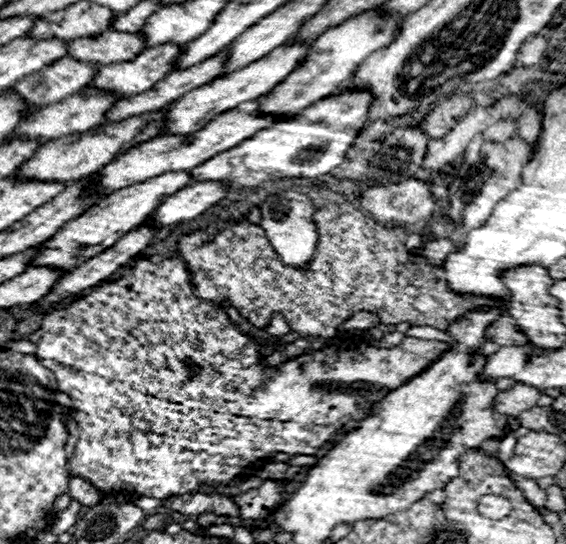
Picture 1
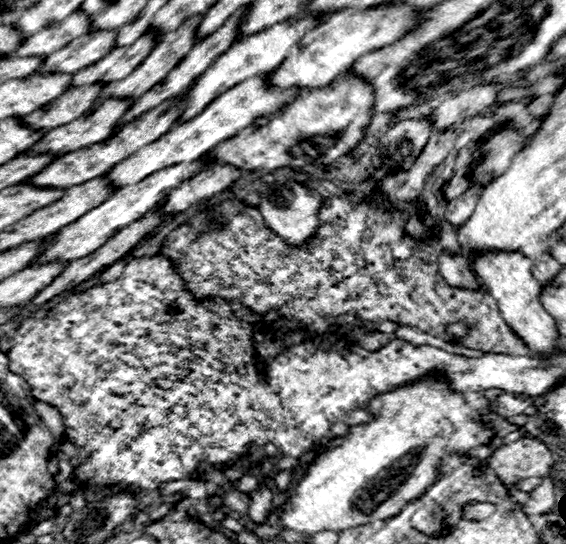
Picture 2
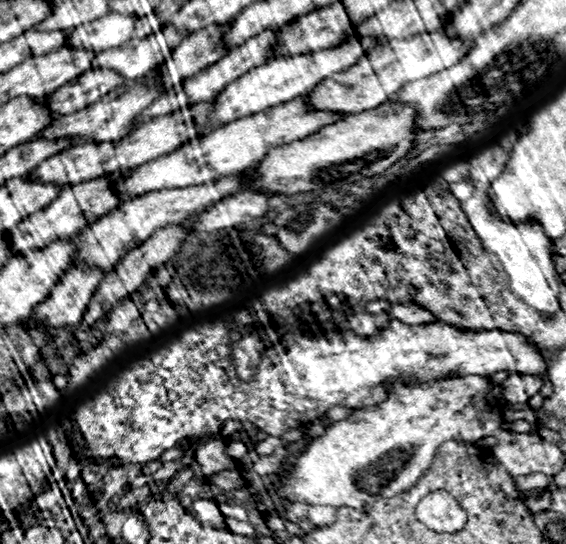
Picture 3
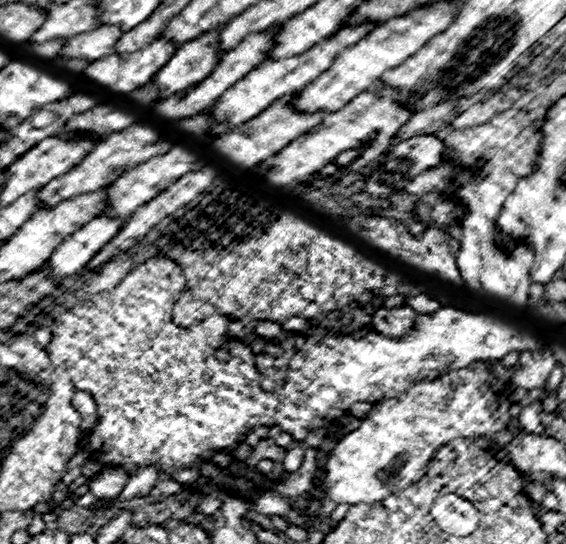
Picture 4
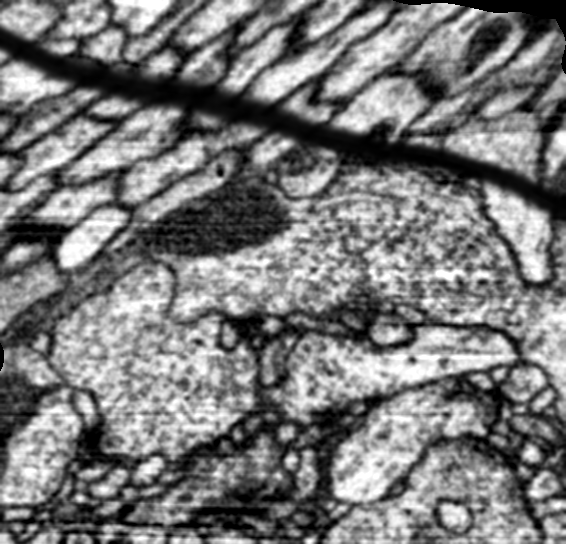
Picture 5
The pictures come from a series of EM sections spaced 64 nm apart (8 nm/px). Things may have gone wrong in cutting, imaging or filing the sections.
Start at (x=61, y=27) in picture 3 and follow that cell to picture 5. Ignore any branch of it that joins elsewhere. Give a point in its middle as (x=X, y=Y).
(x=81, y=20)

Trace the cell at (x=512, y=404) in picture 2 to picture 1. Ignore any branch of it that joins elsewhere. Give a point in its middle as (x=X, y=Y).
(x=512, y=403)

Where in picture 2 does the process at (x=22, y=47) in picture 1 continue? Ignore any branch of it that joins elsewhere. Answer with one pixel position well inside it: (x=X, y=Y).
(x=15, y=99)

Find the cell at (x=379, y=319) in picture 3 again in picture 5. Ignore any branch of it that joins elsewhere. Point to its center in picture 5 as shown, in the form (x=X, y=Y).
(x=384, y=330)

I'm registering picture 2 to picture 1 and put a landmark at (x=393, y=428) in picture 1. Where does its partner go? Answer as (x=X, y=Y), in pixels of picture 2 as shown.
(x=376, y=436)

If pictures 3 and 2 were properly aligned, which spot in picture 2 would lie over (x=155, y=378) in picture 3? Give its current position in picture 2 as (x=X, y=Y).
(x=165, y=390)

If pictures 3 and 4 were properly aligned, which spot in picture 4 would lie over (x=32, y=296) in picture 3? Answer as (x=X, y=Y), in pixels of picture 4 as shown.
(x=31, y=258)

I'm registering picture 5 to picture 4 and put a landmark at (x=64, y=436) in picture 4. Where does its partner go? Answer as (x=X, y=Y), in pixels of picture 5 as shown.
(x=63, y=435)

